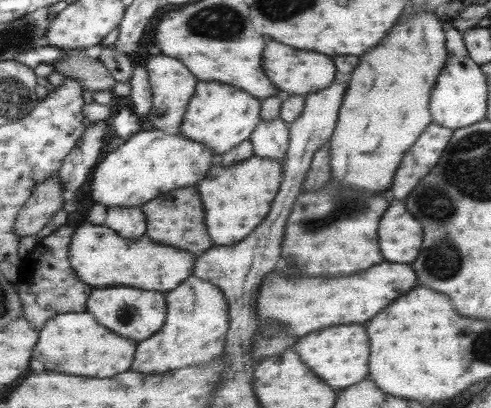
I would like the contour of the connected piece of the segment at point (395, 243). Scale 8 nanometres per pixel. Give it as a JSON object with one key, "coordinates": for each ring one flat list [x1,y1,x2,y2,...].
{"coordinates":[[390,202,378,222,378,248,388,262,410,264,420,248,422,226,400,202]]}

